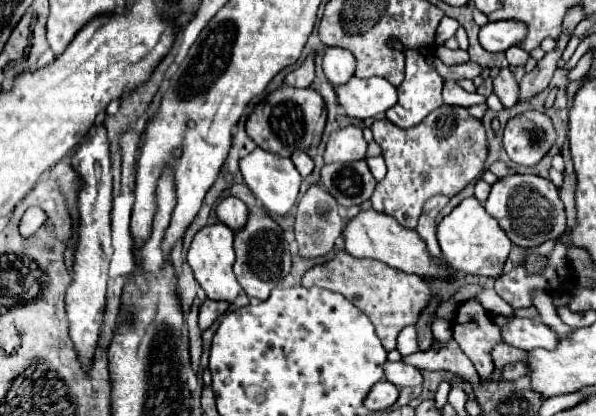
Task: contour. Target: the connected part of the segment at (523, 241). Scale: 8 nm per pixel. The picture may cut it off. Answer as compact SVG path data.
M514 174L514 176L500 178L492 186L490 196L484 202L484 208L488 214L492 214L498 220L498 224L508 234L512 244L520 248L534 248L550 238L558 238L562 236L566 226L564 206L558 196L558 190L550 180L540 176Z

